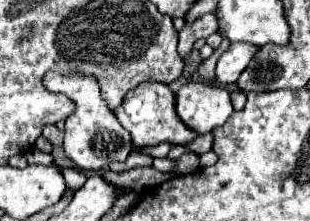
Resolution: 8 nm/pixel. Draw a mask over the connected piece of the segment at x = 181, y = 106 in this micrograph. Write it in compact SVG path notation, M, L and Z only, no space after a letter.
M207 82L185 84L175 96L175 108L181 122L197 134L211 132L233 114L229 92Z

